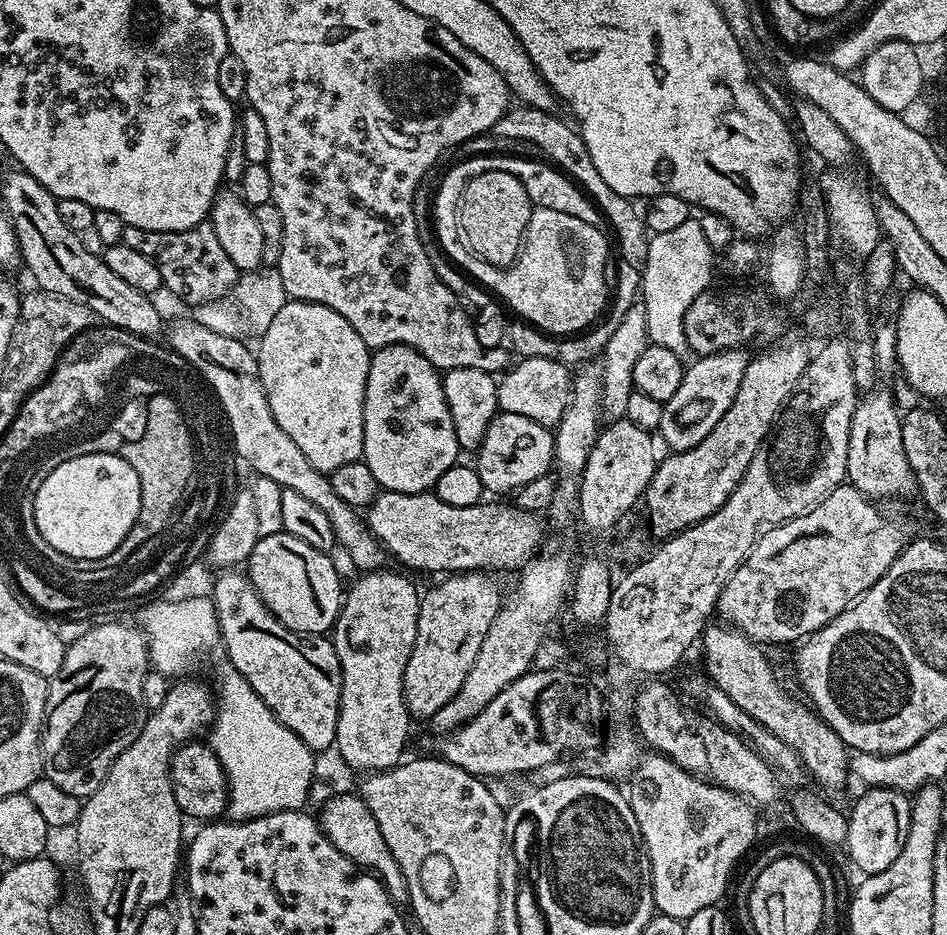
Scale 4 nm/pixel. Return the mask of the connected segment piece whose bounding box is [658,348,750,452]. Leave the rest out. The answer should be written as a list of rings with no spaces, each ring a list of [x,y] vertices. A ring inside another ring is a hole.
[[[730,348],[727,352],[715,352],[709,356],[696,356],[693,364],[684,369],[684,377],[669,400],[663,401],[662,418],[658,429],[660,435],[672,452],[690,450],[718,426],[722,414],[730,410],[738,386],[742,386],[742,374],[746,374],[749,353],[740,348]]]

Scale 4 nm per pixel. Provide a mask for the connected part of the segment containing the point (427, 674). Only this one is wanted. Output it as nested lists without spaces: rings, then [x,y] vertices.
[[[488,570],[448,574],[441,584],[421,595],[416,637],[404,675],[404,701],[409,717],[431,718],[466,682],[466,674],[470,674],[470,666],[474,666],[474,658],[482,650],[486,630],[490,630],[490,622],[494,622],[502,603],[500,584],[492,576],[495,575]]]

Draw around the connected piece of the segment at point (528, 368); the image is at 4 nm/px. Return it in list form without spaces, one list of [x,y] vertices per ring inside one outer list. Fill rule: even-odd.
[[[538,357],[517,359],[499,377],[496,385],[499,411],[522,414],[522,418],[534,418],[534,422],[538,422],[543,428],[555,429],[568,408],[573,377],[569,366],[560,361]]]

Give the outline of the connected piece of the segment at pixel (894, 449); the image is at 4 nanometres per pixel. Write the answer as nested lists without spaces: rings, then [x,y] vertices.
[[[877,387],[865,391],[859,397],[854,418],[850,422],[850,450],[846,454],[847,483],[857,488],[863,496],[873,502],[884,502],[891,496],[908,496],[917,491],[916,478],[906,460],[906,450],[902,450],[902,416],[896,413],[892,392],[888,388]]]

